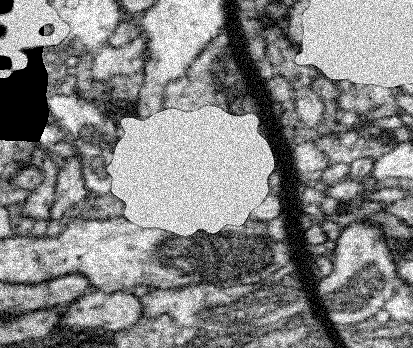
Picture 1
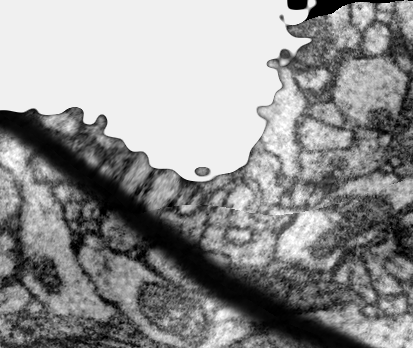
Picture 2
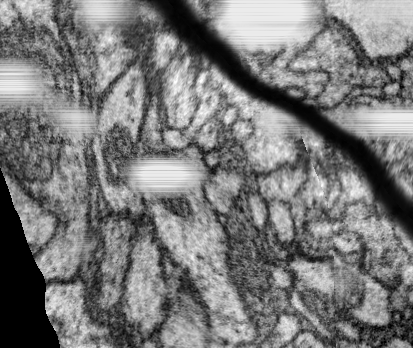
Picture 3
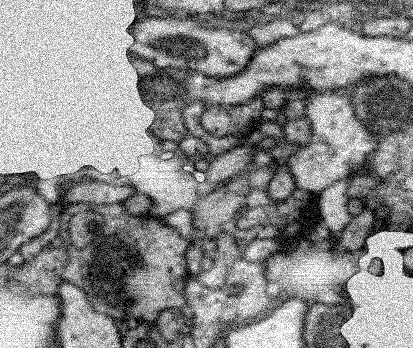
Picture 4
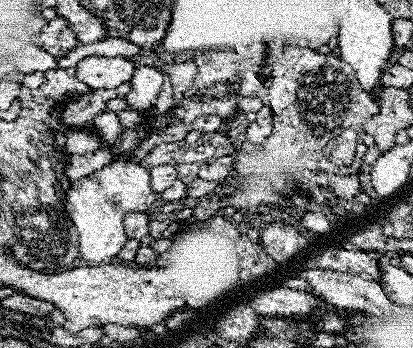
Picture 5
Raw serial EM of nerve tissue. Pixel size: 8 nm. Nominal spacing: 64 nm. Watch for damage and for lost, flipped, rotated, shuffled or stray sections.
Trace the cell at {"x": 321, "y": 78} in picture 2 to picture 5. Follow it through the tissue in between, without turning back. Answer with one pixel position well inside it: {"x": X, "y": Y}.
{"x": 404, "y": 32}

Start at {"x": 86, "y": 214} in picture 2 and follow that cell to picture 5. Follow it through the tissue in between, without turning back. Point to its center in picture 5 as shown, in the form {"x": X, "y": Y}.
{"x": 157, "y": 230}

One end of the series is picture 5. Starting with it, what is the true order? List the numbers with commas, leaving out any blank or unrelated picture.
5, 4, 3, 2, 1

